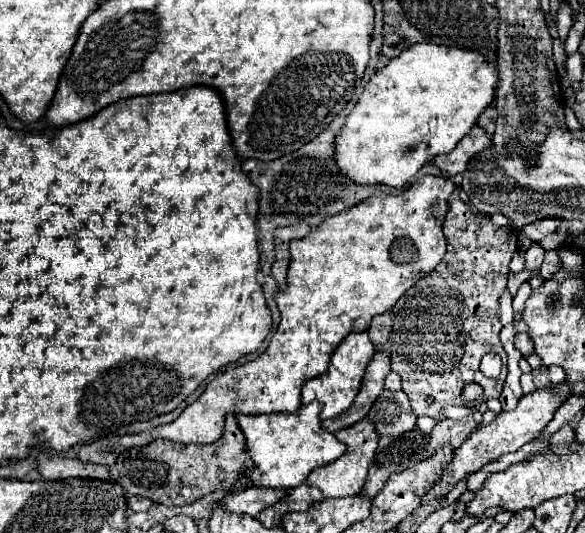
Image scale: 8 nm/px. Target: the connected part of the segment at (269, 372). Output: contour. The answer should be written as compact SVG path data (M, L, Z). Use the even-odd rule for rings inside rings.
M423 176L419 178L415 184L411 184L409 188L405 188L401 194L397 196L391 196L391 194L385 194L385 192L375 192L371 198L367 198L365 202L353 206L351 210L347 212L341 212L341 214L335 214L335 216L329 216L325 218L325 222L321 222L321 226L313 230L301 238L301 240L293 240L291 246L289 246L289 252L291 252L291 260L289 260L289 270L287 270L287 286L279 292L275 292L275 302L277 302L277 308L281 312L281 322L279 322L279 328L277 332L273 334L271 342L269 342L269 348L253 362L249 364L243 364L243 366L237 366L237 368L231 368L231 370L225 370L223 374L217 374L215 380L211 380L205 388L205 392L193 402L189 404L177 420L169 422L169 424L163 424L163 426L157 426L149 432L139 432L139 434L127 434L127 436L121 436L117 440L117 436L107 436L107 438L101 438L101 440L95 440L91 444L83 444L81 446L81 452L79 452L79 460L83 462L91 462L91 464L105 464L105 466L113 466L113 462L117 460L117 456L127 450L127 448L133 448L133 446L147 446L149 442L157 440L157 438L167 438L167 440L173 440L173 442L181 442L181 444L211 444L215 440L221 438L223 430L225 430L225 416L229 412L233 414L271 414L271 412L295 412L299 406L301 406L301 386L305 380L309 378L315 378L315 376L321 376L321 372L327 370L329 366L329 360L331 360L331 354L333 350L339 346L339 342L349 334L349 332L365 332L371 324L371 320L377 316L377 314L383 314L385 310L391 310L391 306L397 302L397 298L401 298L401 294L405 290L409 290L409 286L413 286L417 282L417 278L423 278L425 274L429 274L443 258L445 254L445 236L443 236L443 230L441 230L441 222L445 220L445 210L449 210L449 196L451 192L455 190L455 184L449 180L449 178L443 178L443 176Z

